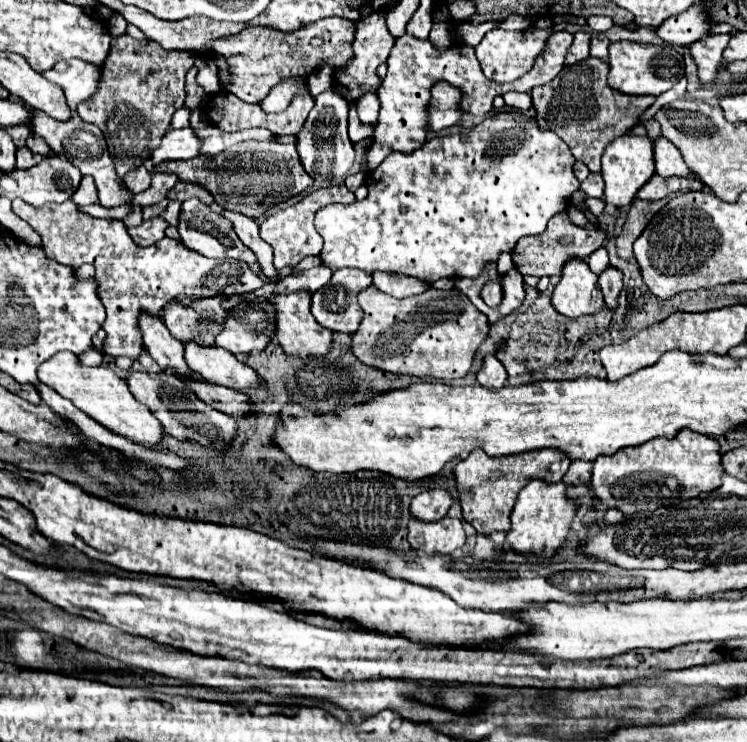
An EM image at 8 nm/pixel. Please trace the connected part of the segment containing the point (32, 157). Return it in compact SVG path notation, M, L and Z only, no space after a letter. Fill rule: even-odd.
M19 148L17 150L17 168L31 168L35 164L39 164L43 160L43 156L29 152L27 148Z

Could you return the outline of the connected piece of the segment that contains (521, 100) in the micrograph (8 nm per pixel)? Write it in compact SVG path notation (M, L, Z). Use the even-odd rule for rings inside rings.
M507 92L503 96L505 100L505 106L513 108L513 110L519 110L519 112L527 112L531 108L531 96L529 94L519 94L519 92Z

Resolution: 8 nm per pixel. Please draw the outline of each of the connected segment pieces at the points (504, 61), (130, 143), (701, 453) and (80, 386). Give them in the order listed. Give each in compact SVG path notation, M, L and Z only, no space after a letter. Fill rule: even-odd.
M495 28L491 32L487 32L481 40L481 44L475 48L477 50L477 58L481 62L483 74L495 82L513 82L519 76L523 76L527 72L527 68L533 66L535 58L545 50L545 42L547 38L553 34L551 28L547 30L539 30L539 28L529 28L523 32L509 32L509 30L501 30Z
M123 34L119 38L111 38L111 48L107 58L101 64L101 78L99 78L99 92L95 96L83 100L77 106L77 112L81 120L97 124L105 136L105 142L109 146L109 154L115 162L117 174L123 178L127 172L141 166L145 160L149 160L151 150L159 146L163 134L171 126L171 118L177 108L185 104L185 74L187 68L191 68L195 62L195 54L181 52L181 50L165 50L159 44L151 40L133 40L129 34Z
M681 430L673 440L669 438L653 438L649 442L643 442L635 448L623 448L615 452L613 456L599 456L593 466L591 476L591 492L595 498L605 504L607 508L617 508L623 514L631 516L635 512L655 512L659 506L663 506L669 500L689 500L697 498L701 492L713 492L721 486L721 456L719 456L719 442L711 436Z
M57 352L51 360L41 364L39 380L47 386L51 386L57 394L71 400L79 410L89 414L93 420L97 420L101 426L111 430L113 434L119 434L135 444L141 444L145 448L157 448L165 436L163 424L131 394L125 380L121 380L113 370L107 366L97 368L83 368L77 362L77 356L71 352Z

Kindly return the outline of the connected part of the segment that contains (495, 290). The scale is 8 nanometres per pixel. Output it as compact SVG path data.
M501 278L485 282L485 286L483 286L483 290L481 290L481 298L483 298L483 302L485 302L487 306L493 306L493 308L499 306L499 302L501 302L501 298L503 298Z

